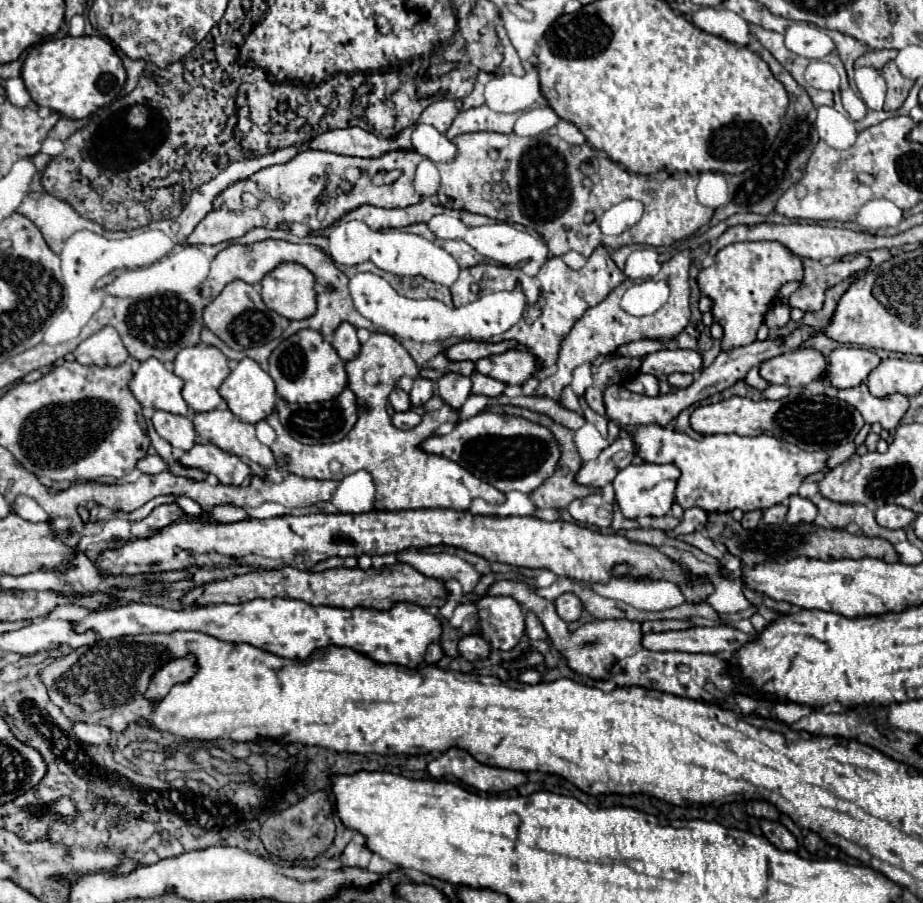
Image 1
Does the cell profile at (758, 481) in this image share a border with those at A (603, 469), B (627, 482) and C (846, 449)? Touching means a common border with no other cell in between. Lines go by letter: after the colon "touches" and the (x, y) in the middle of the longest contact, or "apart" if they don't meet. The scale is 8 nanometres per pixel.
A: touches (635, 444)
B: touches (663, 464)
C: touches (827, 461)

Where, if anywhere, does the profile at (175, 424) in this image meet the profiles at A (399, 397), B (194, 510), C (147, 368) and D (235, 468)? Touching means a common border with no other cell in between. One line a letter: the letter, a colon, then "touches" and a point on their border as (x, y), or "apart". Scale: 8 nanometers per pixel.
A: apart
B: apart
C: touches (169, 412)
D: touches (189, 448)

